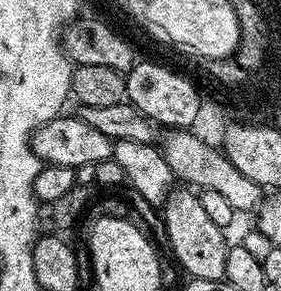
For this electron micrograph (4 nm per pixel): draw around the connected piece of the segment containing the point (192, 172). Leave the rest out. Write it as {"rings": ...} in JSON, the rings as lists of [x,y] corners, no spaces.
{"rings":[[[169,128],[160,135],[159,149],[161,155],[167,160],[167,168],[171,168],[174,179],[178,183],[198,191],[211,189],[219,192],[231,204],[236,212],[242,210],[256,211],[263,201],[263,188],[255,184],[255,180],[247,180],[231,160],[220,149],[217,150],[209,142],[204,142],[189,128]]]}

